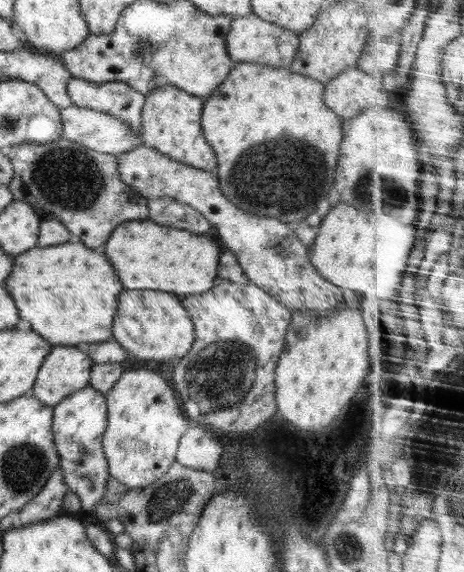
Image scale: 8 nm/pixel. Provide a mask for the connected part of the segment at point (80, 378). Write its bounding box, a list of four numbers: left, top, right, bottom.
[34,345,92,406]

